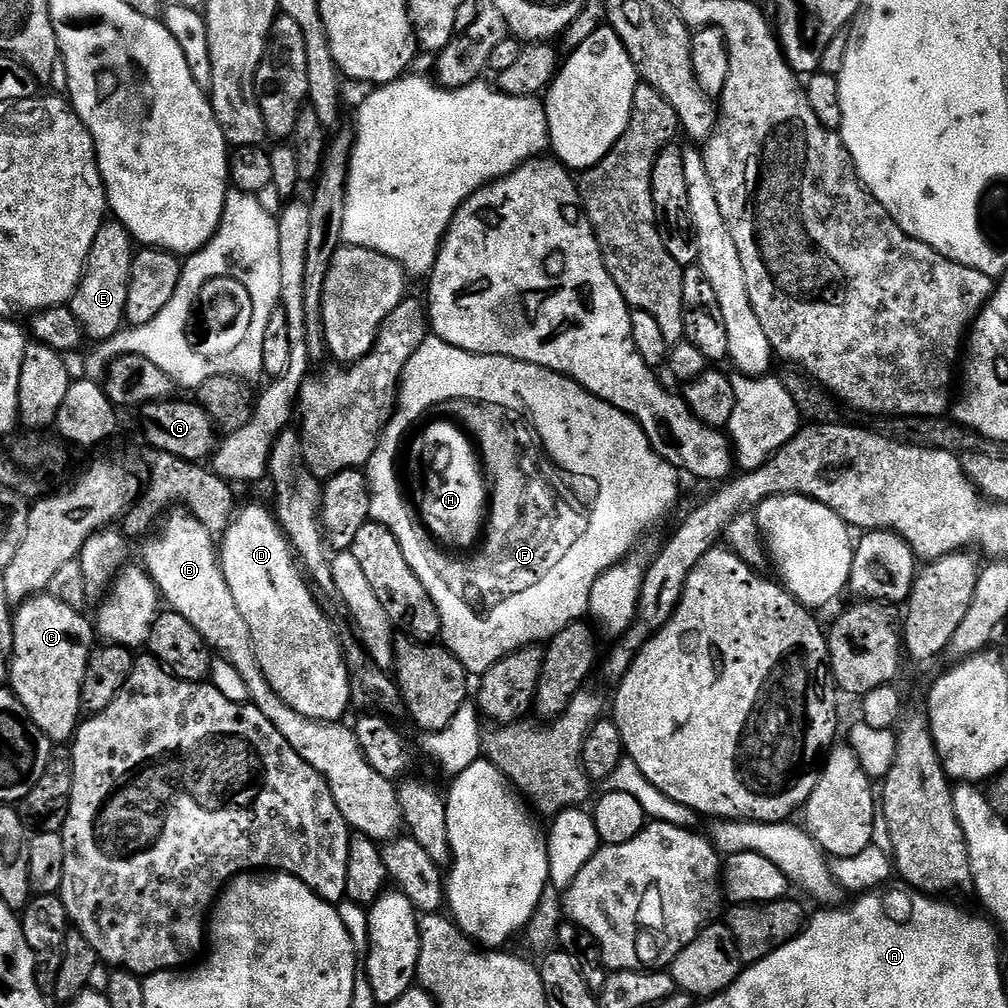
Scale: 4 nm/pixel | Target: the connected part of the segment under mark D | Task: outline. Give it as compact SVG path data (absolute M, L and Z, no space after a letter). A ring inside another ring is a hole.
M260 504L237 507L223 539L219 541L218 555L226 586L230 586L230 594L234 594L238 610L242 610L246 626L250 626L252 645L268 684L279 694L282 702L286 702L286 706L306 718L320 720L324 724L343 721L354 693L354 681L344 659L344 649L338 636L336 640L336 632L327 614L320 609L317 593L310 587L273 509L263 508Z

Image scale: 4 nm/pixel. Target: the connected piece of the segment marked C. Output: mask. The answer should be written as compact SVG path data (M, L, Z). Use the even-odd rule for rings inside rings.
M41 594L15 609L14 642L12 643L12 663L10 665L10 688L17 698L26 706L32 721L37 724L48 739L53 742L68 742L76 735L76 729L82 720L80 699L82 698L82 682L86 674L88 659L92 657L94 645L94 624L85 613L70 610L66 602L58 602L58 598Z

